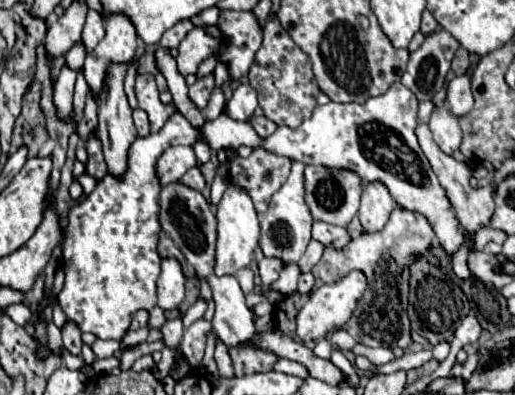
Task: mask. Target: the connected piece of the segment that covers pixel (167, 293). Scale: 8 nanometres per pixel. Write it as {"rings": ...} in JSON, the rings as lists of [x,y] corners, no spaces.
{"rings":[[[176,258],[162,260],[162,272],[158,276],[158,306],[162,310],[174,310],[184,300],[186,276]]]}

